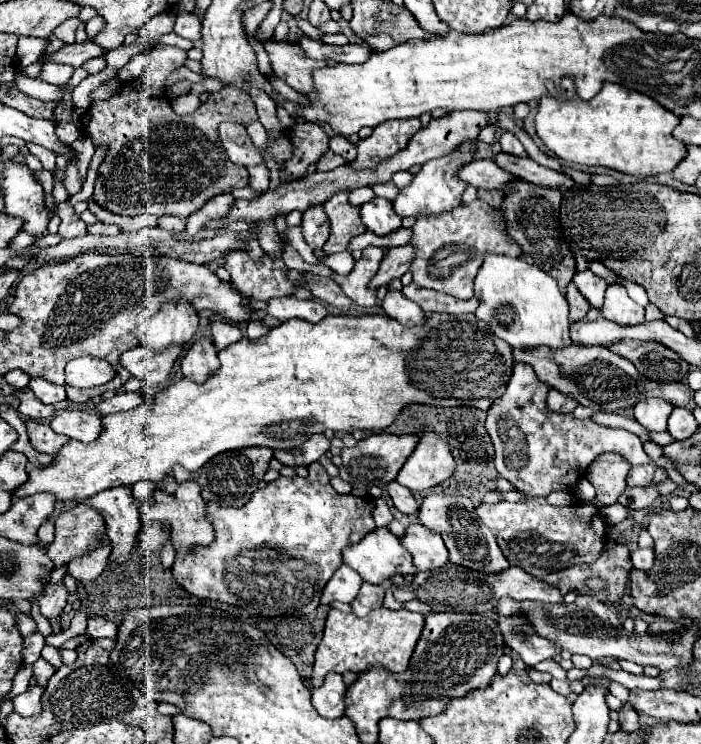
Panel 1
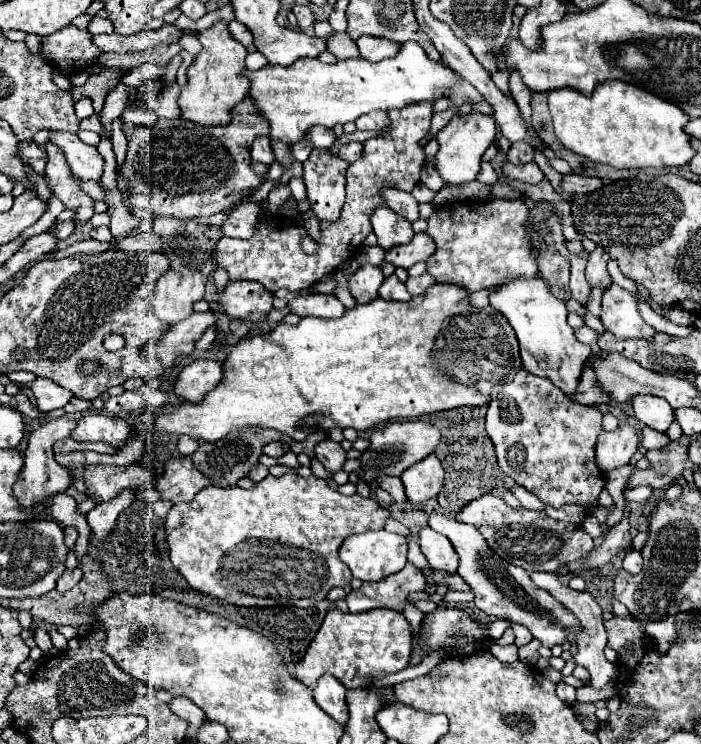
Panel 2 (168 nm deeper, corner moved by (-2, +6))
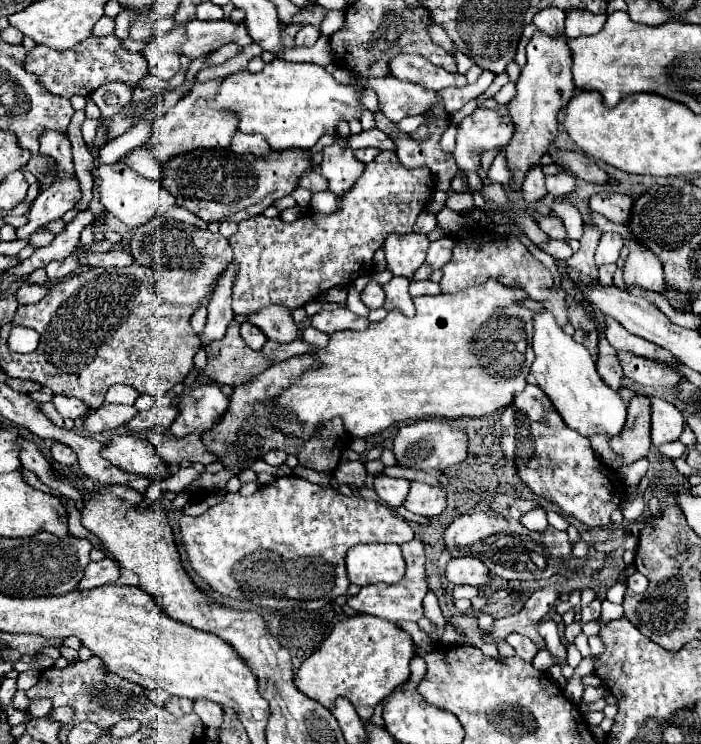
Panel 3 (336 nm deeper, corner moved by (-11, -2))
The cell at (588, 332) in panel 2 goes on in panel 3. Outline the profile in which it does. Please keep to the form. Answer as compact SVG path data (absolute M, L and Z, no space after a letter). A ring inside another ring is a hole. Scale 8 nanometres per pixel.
M650 396L651 442L654 447L676 441L684 429L684 417L680 409L664 399Z

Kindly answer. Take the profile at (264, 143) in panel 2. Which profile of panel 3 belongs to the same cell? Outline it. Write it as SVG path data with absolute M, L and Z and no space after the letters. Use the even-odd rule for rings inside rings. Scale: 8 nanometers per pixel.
M236 133L232 137L230 149L234 153L254 153L254 155L266 155L270 151L270 145L266 143L264 137L260 135L246 135L246 133Z

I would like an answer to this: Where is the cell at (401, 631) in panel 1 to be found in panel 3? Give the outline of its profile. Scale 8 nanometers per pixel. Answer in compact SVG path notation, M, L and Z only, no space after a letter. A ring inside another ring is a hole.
M354 615L340 621L324 643L302 663L294 683L306 697L316 699L326 709L334 709L340 697L352 701L356 713L368 721L374 707L388 697L394 687L408 681L412 655L414 643L406 631L372 615Z

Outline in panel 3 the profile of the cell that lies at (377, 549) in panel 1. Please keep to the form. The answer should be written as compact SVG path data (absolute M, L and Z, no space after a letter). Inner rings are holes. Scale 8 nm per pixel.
M356 545L348 549L346 571L350 583L366 587L372 583L396 583L404 577L404 557L400 545Z

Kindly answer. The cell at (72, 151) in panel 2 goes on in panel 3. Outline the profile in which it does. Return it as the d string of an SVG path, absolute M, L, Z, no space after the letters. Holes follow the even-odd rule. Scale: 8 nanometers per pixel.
M122 163L102 165L100 169L92 169L92 175L96 177L96 183L100 185L98 191L100 191L102 205L108 209L110 215L118 217L124 225L128 225L132 229L144 225L152 217L162 215L168 209L176 207L176 197L172 197L172 193L168 193L160 181L150 181L146 177L140 177L136 171L132 171L130 167L126 167Z

